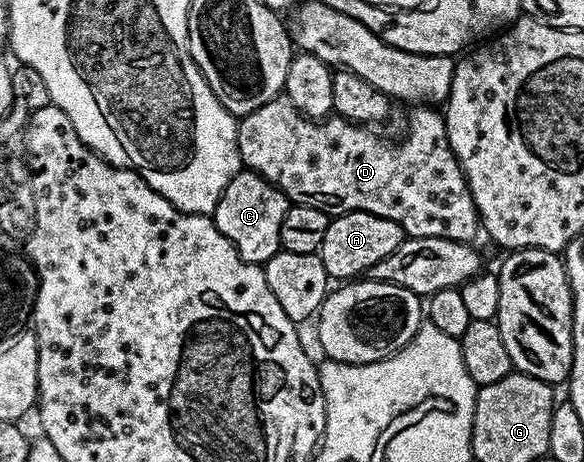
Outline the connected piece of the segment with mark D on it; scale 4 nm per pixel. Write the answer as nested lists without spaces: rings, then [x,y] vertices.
[[[279,96],[271,100],[268,104],[264,104],[260,108],[256,108],[256,112],[245,115],[238,124],[238,151],[242,157],[242,165],[247,170],[254,171],[262,178],[268,179],[276,188],[280,188],[286,193],[286,197],[290,199],[293,205],[308,204],[308,208],[320,208],[325,214],[337,216],[340,214],[350,214],[354,210],[360,212],[368,212],[372,216],[380,216],[392,220],[402,230],[403,235],[412,238],[423,238],[424,236],[432,236],[433,238],[443,238],[444,240],[456,240],[457,242],[473,243],[474,237],[480,234],[480,219],[478,217],[478,209],[472,200],[472,192],[466,183],[464,172],[460,168],[460,164],[456,160],[456,156],[452,152],[452,148],[448,144],[448,132],[446,131],[446,119],[441,113],[438,114],[433,105],[418,104],[413,107],[414,110],[410,114],[410,131],[406,134],[403,142],[389,142],[386,138],[381,138],[378,134],[373,134],[373,129],[367,128],[365,125],[357,122],[348,122],[344,118],[331,116],[321,119],[322,138],[318,134],[298,134],[298,125],[304,122],[301,114],[298,113],[296,107],[291,104],[290,99],[285,96]]]

